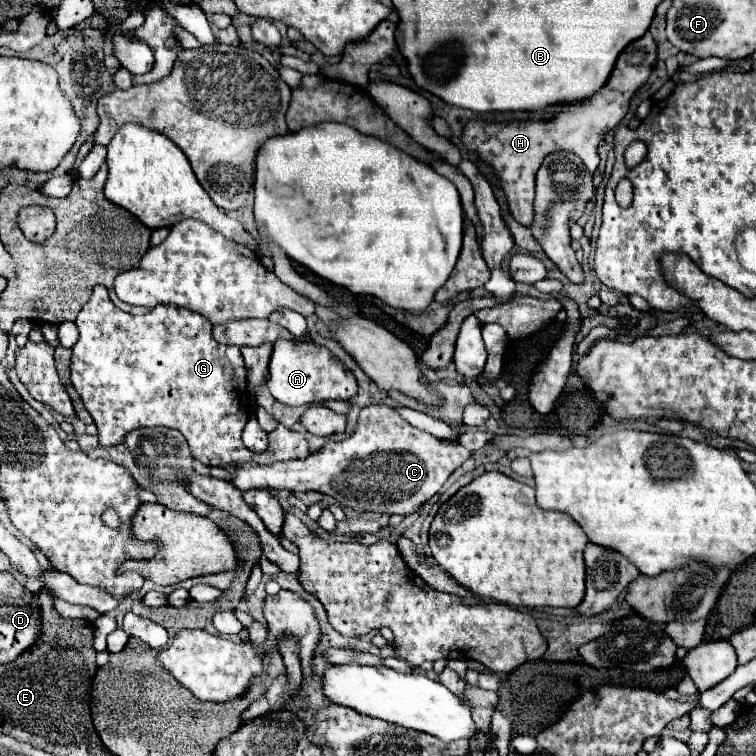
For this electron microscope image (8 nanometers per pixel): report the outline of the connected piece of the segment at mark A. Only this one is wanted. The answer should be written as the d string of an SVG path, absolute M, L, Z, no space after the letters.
M277 341L269 361L267 389L283 405L311 405L327 399L351 399L357 393L353 373L335 359L329 349L307 341Z

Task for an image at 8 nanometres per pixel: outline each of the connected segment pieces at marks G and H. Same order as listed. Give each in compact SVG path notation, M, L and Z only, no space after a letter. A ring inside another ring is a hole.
M97 285L91 299L85 307L81 307L75 325L79 329L79 341L73 345L71 383L79 391L99 429L101 445L117 445L129 431L139 427L155 427L157 421L157 425L181 431L189 443L191 455L205 465L229 467L243 461L271 465L277 461L309 457L311 451L305 435L285 425L279 425L269 433L269 447L263 453L253 453L243 445L241 431L249 413L249 393L241 351L237 345L217 343L211 337L211 323L199 313L171 305L157 305L145 315L131 315L115 307L105 287Z
M645 33L641 39L629 43L623 53L619 55L613 75L609 77L607 85L593 95L593 99L585 99L579 103L569 105L551 121L527 121L527 123L483 123L483 121L469 121L463 131L463 143L469 151L475 151L481 161L493 167L497 177L501 179L501 187L505 191L509 211L513 217L531 227L533 223L533 199L535 199L535 173L541 167L547 153L563 149L563 145L571 145L573 153L579 153L583 163L593 175L599 165L597 147L605 139L609 131L613 131L619 121L625 117L629 109L629 99L633 93L649 79L649 73L657 59L657 45L651 33Z

